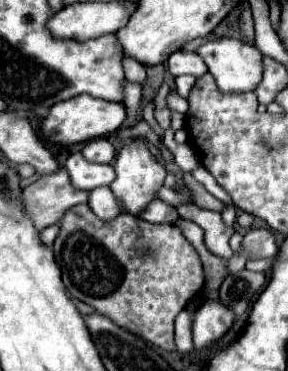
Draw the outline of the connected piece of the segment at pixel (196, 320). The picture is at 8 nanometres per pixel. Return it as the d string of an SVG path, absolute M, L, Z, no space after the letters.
M207 300L193 316L191 328L193 328L193 342L197 350L209 348L213 342L217 342L233 324L235 314L223 306L221 300Z

